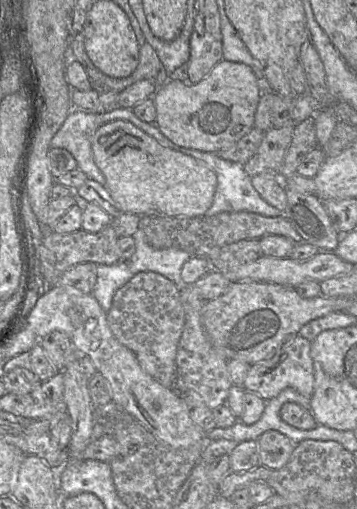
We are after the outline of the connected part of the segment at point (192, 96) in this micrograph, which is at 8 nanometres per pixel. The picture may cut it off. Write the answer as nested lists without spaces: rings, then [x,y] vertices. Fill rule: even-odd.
[[[222,59],[198,83],[171,79],[159,86],[152,96],[156,108],[154,124],[178,146],[216,153],[254,128],[261,94],[258,78],[250,66]]]

